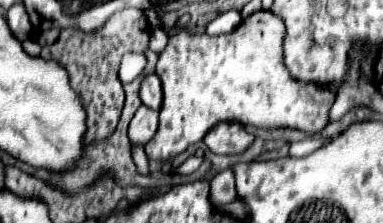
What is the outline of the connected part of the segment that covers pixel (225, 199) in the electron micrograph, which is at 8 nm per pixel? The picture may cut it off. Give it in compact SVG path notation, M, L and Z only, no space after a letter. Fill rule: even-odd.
M222 170L210 180L210 198L216 204L230 204L230 202L238 200L232 170Z

